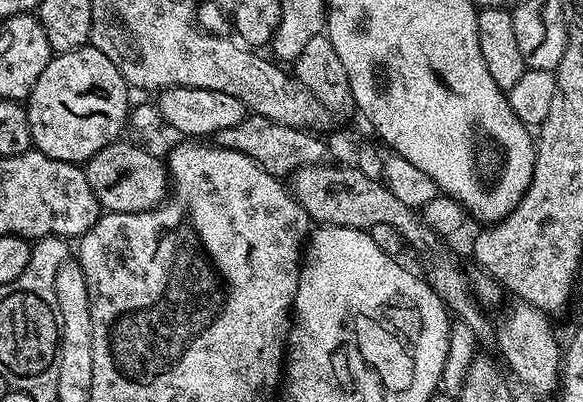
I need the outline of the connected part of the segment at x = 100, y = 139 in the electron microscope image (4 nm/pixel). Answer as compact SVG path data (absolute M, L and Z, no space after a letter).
M93 46L59 52L44 66L44 74L36 78L30 99L24 107L33 147L48 158L81 165L91 160L104 146L115 143L128 124L132 107L131 89L112 66L112 58L100 54Z

